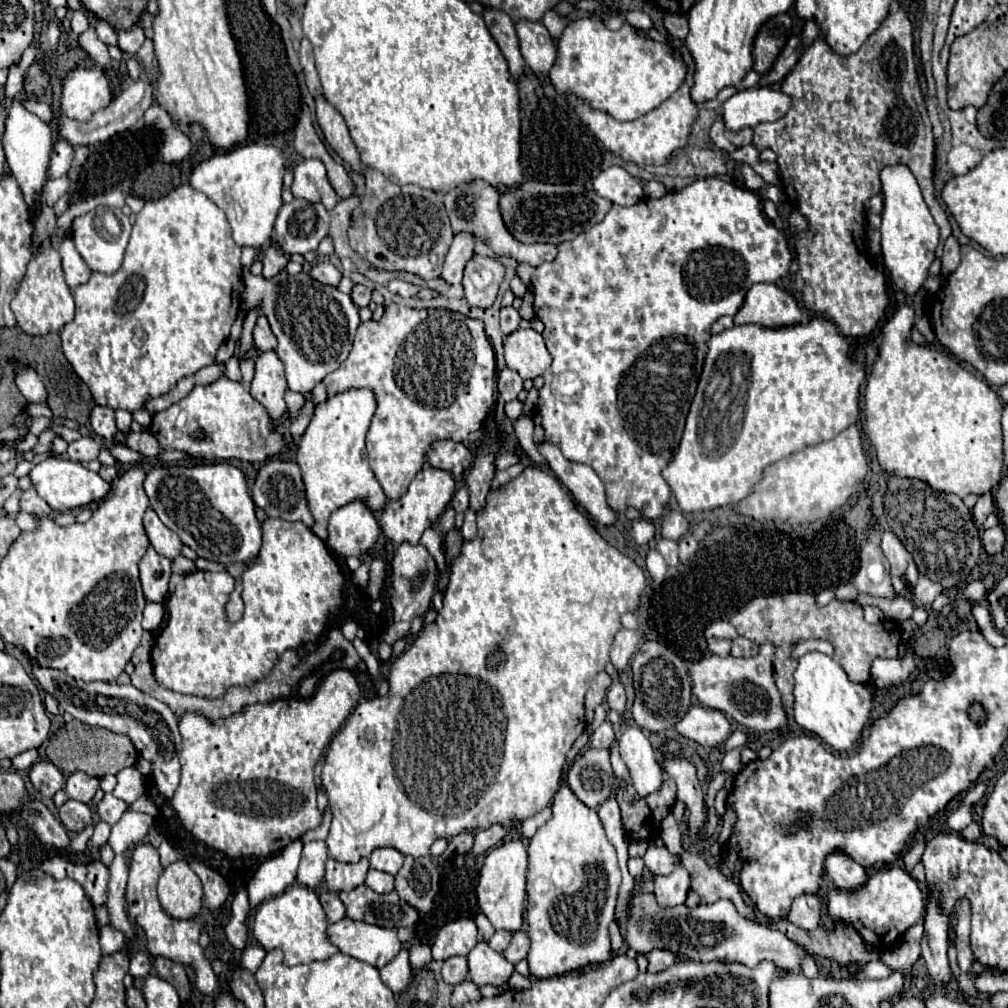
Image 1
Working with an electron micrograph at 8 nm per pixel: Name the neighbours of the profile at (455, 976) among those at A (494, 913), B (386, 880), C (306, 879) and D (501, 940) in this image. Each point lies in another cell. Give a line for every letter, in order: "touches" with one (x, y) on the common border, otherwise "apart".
A: apart
B: apart
C: apart
D: apart

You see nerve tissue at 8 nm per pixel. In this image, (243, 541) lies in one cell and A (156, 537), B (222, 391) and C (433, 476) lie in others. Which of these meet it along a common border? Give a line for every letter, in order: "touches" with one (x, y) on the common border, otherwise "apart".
A: touches (166, 525)
B: touches (219, 460)
C: apart

